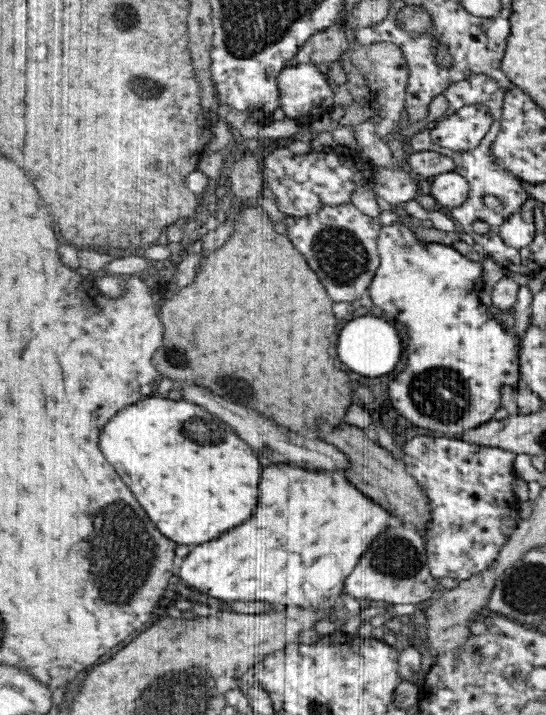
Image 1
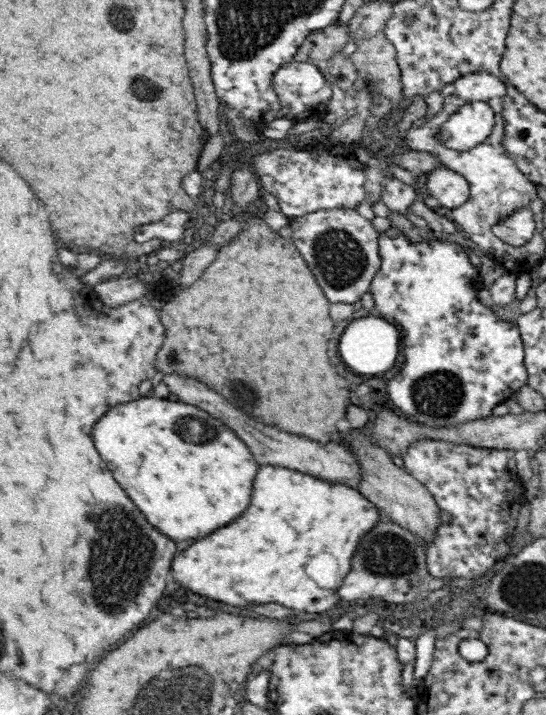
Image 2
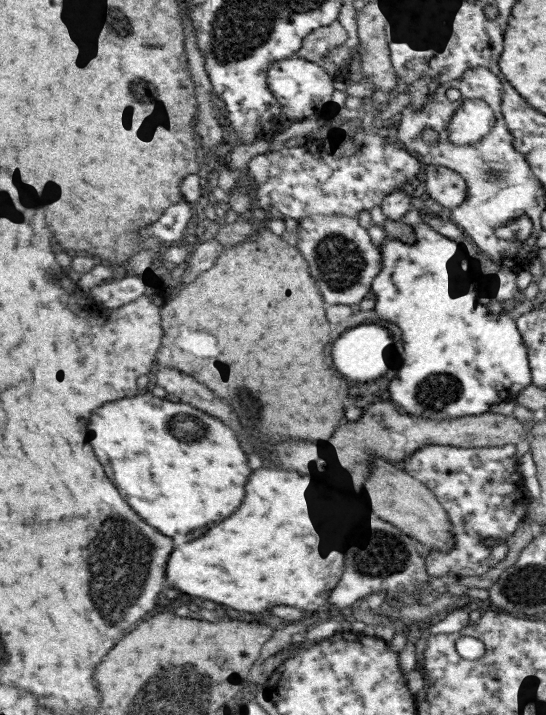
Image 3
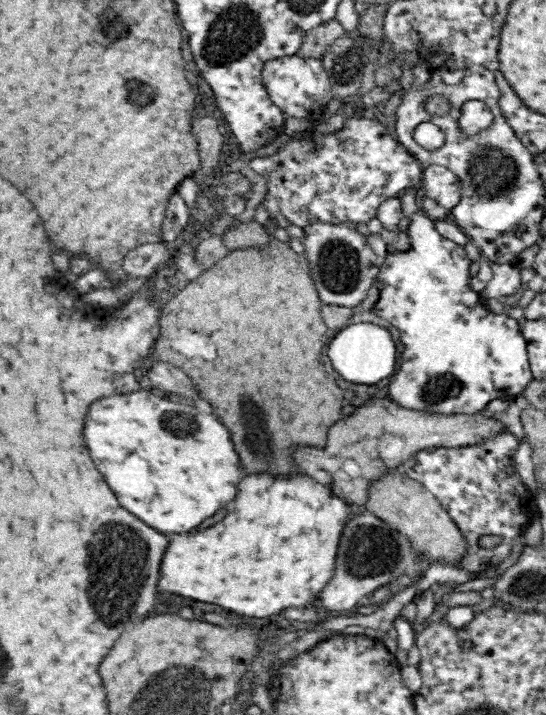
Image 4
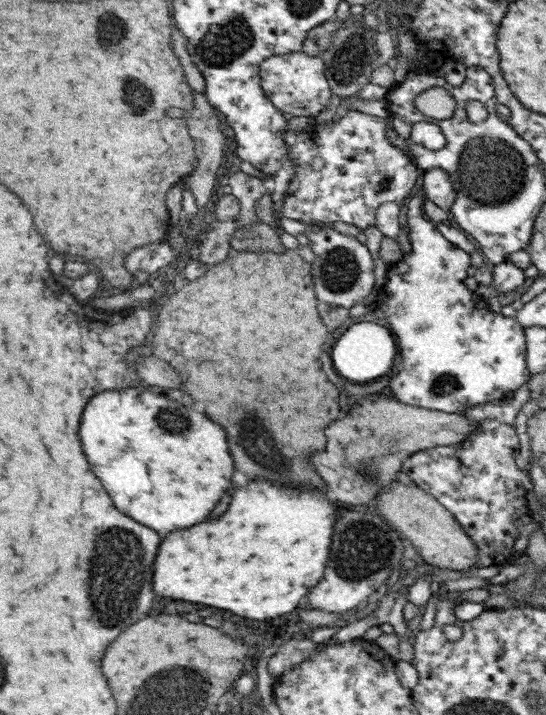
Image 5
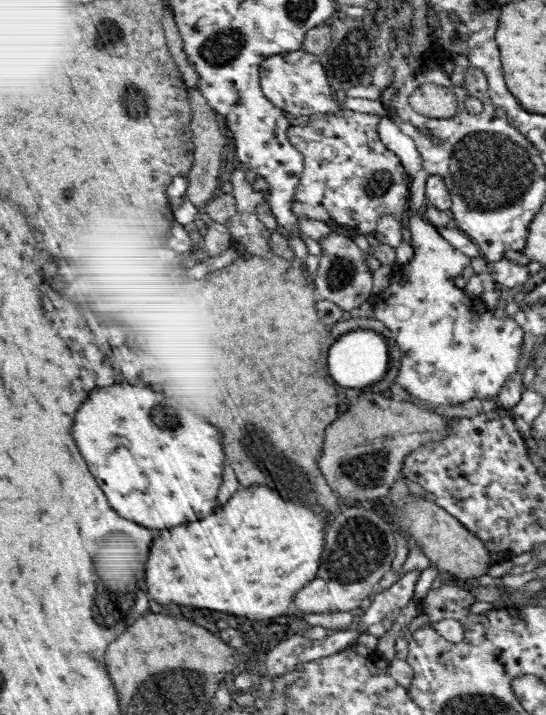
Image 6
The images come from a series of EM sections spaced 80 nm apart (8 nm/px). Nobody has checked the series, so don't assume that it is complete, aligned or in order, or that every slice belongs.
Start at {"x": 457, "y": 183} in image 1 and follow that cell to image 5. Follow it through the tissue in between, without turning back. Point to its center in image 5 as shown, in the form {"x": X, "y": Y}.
{"x": 438, "y": 185}

